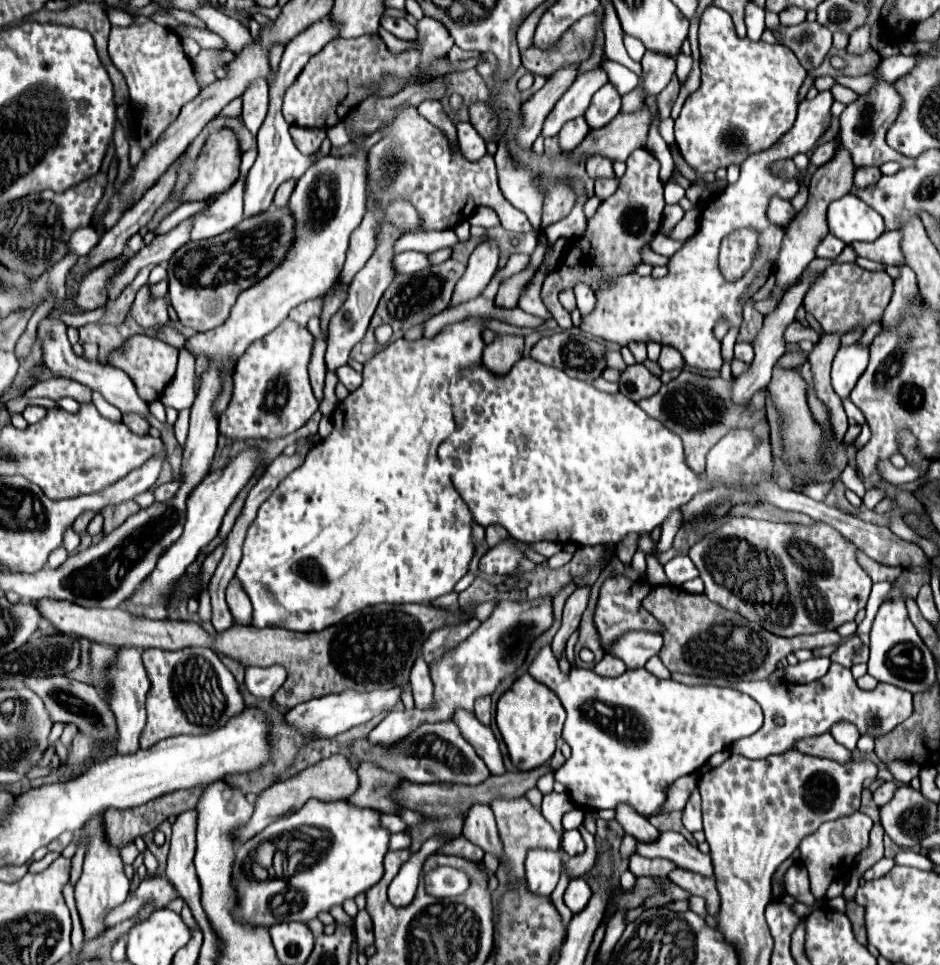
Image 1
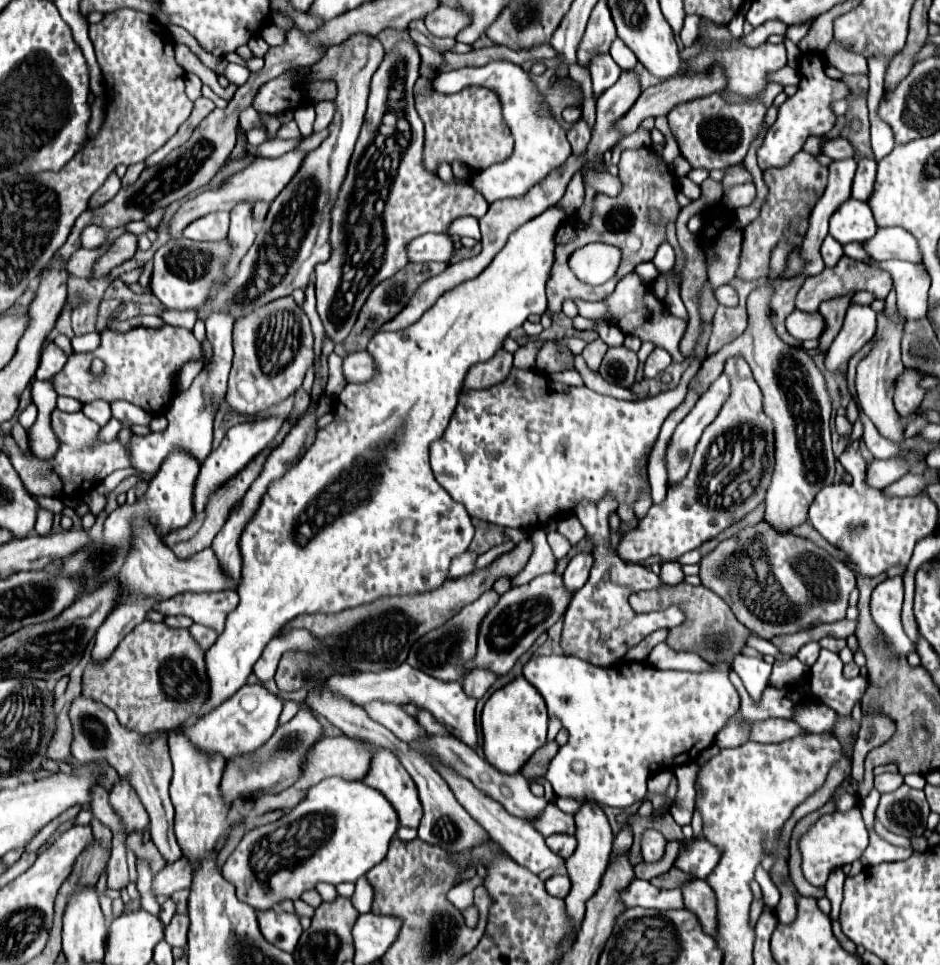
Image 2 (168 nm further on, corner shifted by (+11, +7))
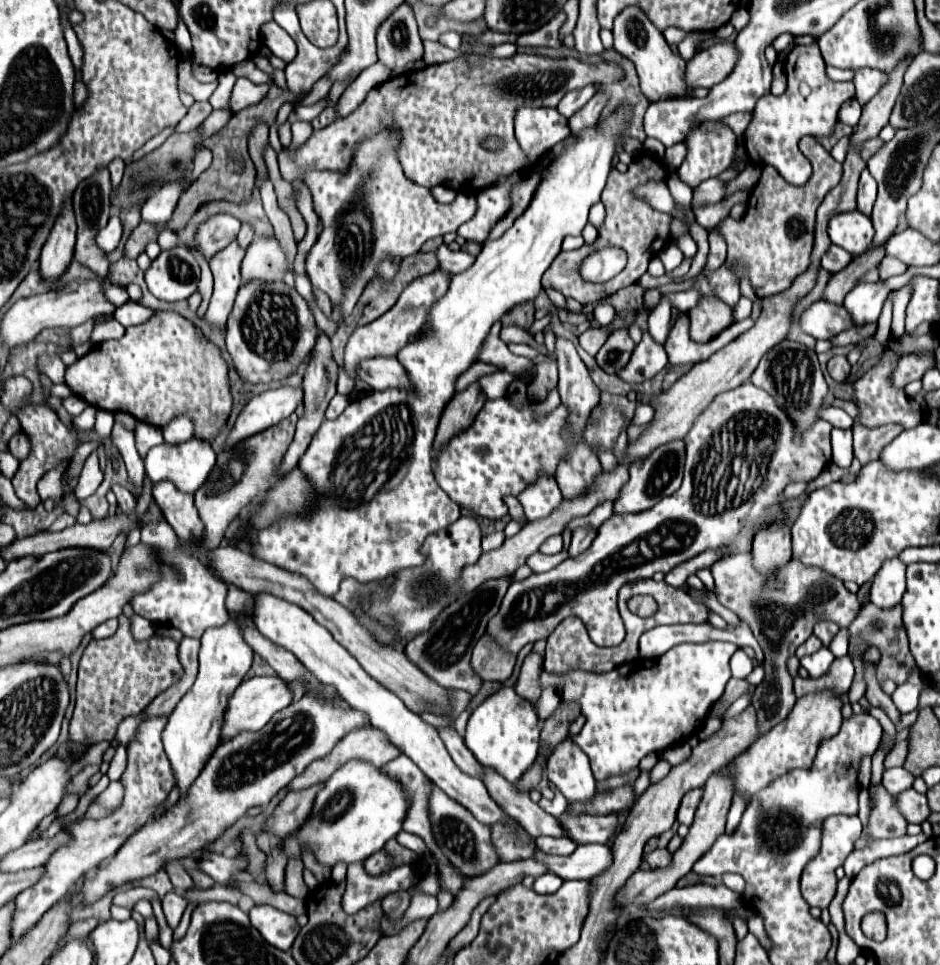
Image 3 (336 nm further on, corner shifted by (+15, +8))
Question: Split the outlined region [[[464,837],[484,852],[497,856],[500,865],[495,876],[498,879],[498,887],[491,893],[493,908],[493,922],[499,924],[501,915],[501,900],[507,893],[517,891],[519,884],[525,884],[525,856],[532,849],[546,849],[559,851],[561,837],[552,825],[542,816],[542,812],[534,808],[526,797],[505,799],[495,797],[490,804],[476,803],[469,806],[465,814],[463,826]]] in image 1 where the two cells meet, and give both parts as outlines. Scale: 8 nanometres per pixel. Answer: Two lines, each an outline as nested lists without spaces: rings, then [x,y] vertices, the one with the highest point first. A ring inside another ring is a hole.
[[[495,797],[489,804],[494,812],[499,837],[503,846],[503,858],[499,861],[495,876],[498,879],[498,887],[491,893],[491,903],[493,908],[493,922],[499,924],[501,915],[501,900],[507,893],[517,891],[519,884],[525,884],[525,856],[532,849],[546,849],[559,851],[561,837],[552,825],[542,816],[542,812],[534,808],[526,797],[516,797],[505,799]]]
[[[476,803],[469,806],[463,826],[464,837],[484,852],[503,858],[503,846],[498,833],[494,812],[489,804]]]

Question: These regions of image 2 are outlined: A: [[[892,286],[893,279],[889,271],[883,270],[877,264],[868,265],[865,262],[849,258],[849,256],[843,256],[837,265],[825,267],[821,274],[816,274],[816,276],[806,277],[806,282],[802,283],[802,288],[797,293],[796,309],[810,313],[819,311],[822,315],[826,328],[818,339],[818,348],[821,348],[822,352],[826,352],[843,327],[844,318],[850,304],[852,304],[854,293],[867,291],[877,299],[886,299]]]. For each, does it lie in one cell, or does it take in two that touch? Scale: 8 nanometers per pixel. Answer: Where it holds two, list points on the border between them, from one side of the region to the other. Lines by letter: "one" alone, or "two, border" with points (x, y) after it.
A: two, border (853, 293), (848, 292), (841, 296), (830, 297), (818, 307), (818, 310)

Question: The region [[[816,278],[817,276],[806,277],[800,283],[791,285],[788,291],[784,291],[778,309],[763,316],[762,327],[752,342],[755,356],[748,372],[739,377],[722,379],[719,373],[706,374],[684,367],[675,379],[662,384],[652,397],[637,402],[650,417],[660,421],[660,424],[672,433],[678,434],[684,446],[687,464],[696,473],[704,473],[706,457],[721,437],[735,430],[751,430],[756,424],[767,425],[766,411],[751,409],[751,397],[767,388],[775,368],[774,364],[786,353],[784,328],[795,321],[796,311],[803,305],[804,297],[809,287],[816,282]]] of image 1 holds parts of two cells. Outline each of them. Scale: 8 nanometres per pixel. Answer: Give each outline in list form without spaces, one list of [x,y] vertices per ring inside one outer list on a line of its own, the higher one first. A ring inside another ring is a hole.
[[[817,276],[806,277],[800,283],[793,284],[789,287],[788,291],[784,291],[782,303],[778,306],[776,311],[770,315],[763,316],[762,327],[756,335],[755,340],[752,342],[754,349],[754,360],[751,362],[750,370],[742,373],[739,377],[735,377],[732,388],[732,397],[735,404],[743,404],[759,391],[764,391],[769,384],[775,363],[786,353],[785,342],[783,341],[784,328],[795,321],[794,317],[798,307],[803,305],[803,300],[808,292],[808,289],[814,282]]]
[[[684,367],[680,374],[667,384],[662,384],[652,397],[637,402],[650,417],[672,433],[677,433],[684,446],[688,466],[696,473],[704,473],[706,457],[721,437],[735,430],[751,430],[756,424],[767,425],[766,411],[751,409],[751,400],[735,404],[732,388],[735,377],[722,379],[719,373],[706,374]]]

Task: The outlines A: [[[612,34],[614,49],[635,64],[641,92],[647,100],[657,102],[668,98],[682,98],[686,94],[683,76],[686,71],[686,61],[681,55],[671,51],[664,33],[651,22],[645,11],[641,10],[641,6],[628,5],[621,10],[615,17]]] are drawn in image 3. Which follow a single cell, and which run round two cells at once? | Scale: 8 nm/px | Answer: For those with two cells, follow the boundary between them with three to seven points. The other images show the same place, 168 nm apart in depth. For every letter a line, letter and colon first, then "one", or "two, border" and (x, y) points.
A: one

